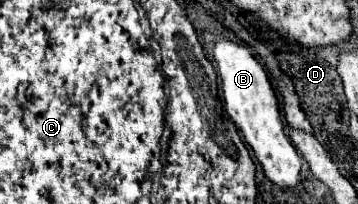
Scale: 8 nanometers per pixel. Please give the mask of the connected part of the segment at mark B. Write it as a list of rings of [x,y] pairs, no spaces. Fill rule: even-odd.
[[[226,37],[216,39],[214,61],[218,63],[218,75],[222,79],[222,93],[226,103],[224,107],[234,125],[244,135],[246,143],[252,147],[258,163],[264,169],[264,175],[280,187],[296,185],[300,181],[300,155],[292,145],[288,133],[284,131],[278,111],[278,99],[264,67],[256,61],[256,57],[250,53],[246,45],[240,45]]]

